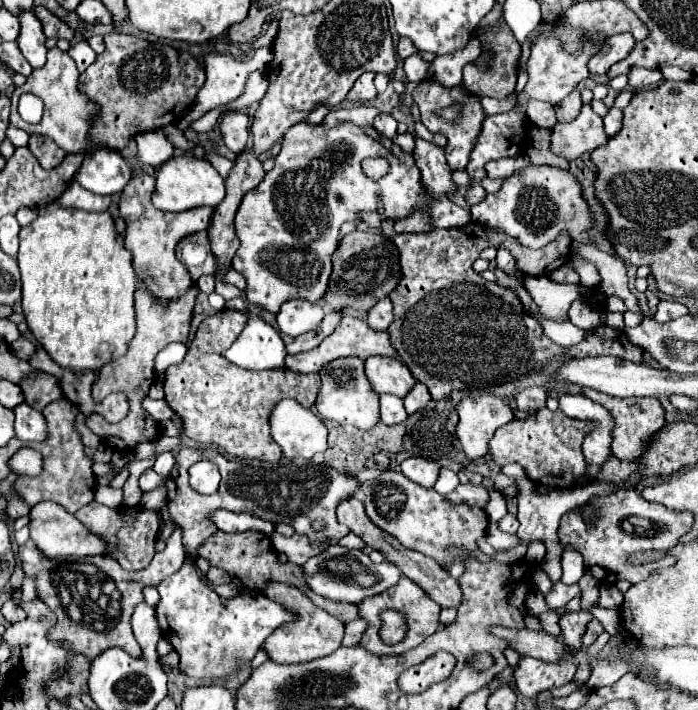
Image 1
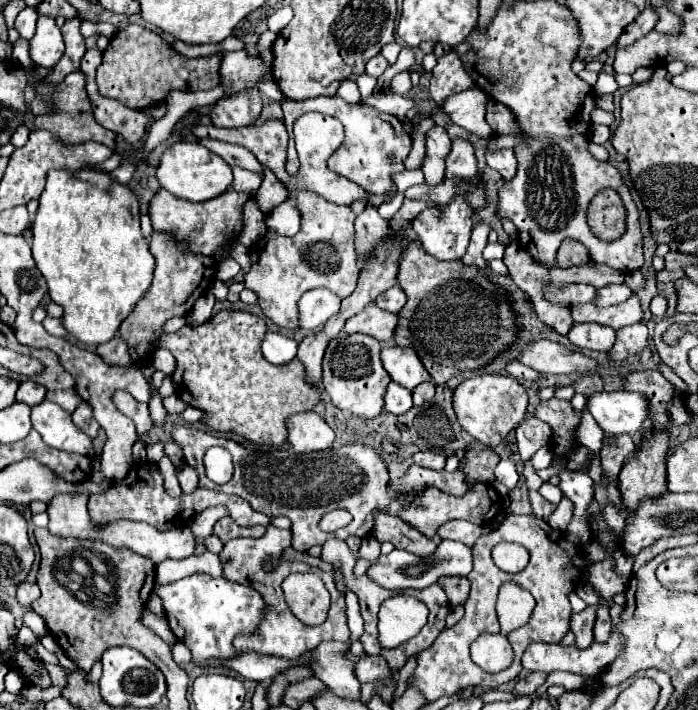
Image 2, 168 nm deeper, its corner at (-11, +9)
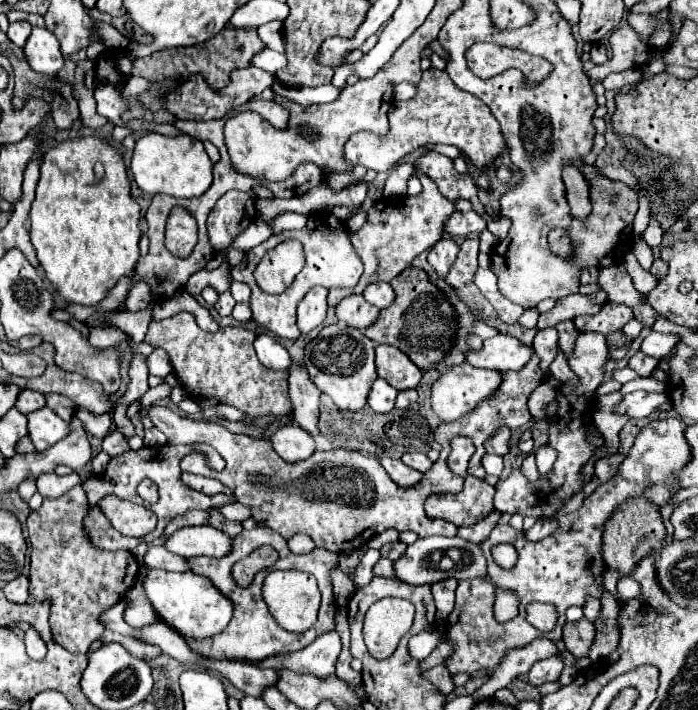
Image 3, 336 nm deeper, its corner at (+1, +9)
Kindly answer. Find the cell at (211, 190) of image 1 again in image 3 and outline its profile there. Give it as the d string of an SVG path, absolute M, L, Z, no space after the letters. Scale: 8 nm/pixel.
M148 132L136 140L130 170L138 188L146 194L168 194L174 198L194 198L202 196L212 184L212 162L200 140L180 134L164 136Z

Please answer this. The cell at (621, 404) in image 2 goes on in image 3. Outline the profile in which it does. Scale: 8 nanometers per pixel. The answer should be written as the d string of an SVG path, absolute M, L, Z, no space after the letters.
M630 392L624 396L624 400L616 406L618 414L626 414L630 418L644 418L650 416L654 410L658 410L662 404L670 402L668 394L658 392L658 394L648 394L648 392Z

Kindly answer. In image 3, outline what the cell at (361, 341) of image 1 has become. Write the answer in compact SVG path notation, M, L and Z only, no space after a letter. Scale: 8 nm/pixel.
M346 296L340 300L340 306L336 306L336 316L340 322L352 326L352 328L368 328L376 322L378 310L364 300L364 296Z

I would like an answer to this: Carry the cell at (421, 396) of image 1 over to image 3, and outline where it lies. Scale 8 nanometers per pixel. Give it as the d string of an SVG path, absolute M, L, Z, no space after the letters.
M402 390L398 392L398 398L396 398L396 408L408 408L410 404L414 404L418 400L418 392L416 390Z

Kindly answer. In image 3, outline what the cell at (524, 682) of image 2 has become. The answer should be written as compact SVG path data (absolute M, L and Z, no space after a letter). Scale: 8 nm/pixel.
M550 656L550 658L544 658L540 662L534 664L534 668L530 670L530 684L534 686L540 686L544 682L556 682L560 678L564 670L564 664L562 664L562 658L560 656Z

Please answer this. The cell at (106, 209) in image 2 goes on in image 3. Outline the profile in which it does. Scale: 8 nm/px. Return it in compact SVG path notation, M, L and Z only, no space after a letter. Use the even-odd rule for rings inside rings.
M82 136L82 138L76 138L76 140L64 140L56 146L52 146L46 154L44 154L44 162L42 162L42 168L40 168L40 180L38 180L38 186L36 186L36 198L32 202L32 210L30 210L30 220L32 220L32 228L30 228L30 238L32 238L32 244L36 248L36 254L38 254L38 260L40 260L40 266L44 268L46 272L46 278L56 286L56 290L60 292L62 298L66 298L68 302L76 302L76 304L84 304L84 306L94 306L98 304L106 292L122 278L126 276L130 270L134 270L140 254L138 254L138 242L140 242L140 236L142 236L142 230L138 226L140 222L140 206L138 202L132 198L130 194L130 180L128 180L128 172L126 172L126 164L124 164L124 156L122 152L108 140L108 138L100 138L100 136ZM94 162L102 162L104 164L104 176L98 180L96 174L94 174Z

